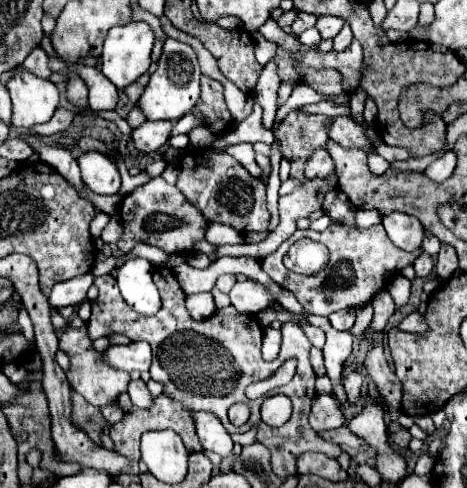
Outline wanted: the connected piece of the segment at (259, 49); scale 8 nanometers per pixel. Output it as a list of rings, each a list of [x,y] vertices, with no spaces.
[[[254,33],[252,39],[254,39],[254,49],[256,49],[256,61],[260,65],[266,65],[272,59],[272,49],[276,49],[276,45],[266,41],[260,33]]]

